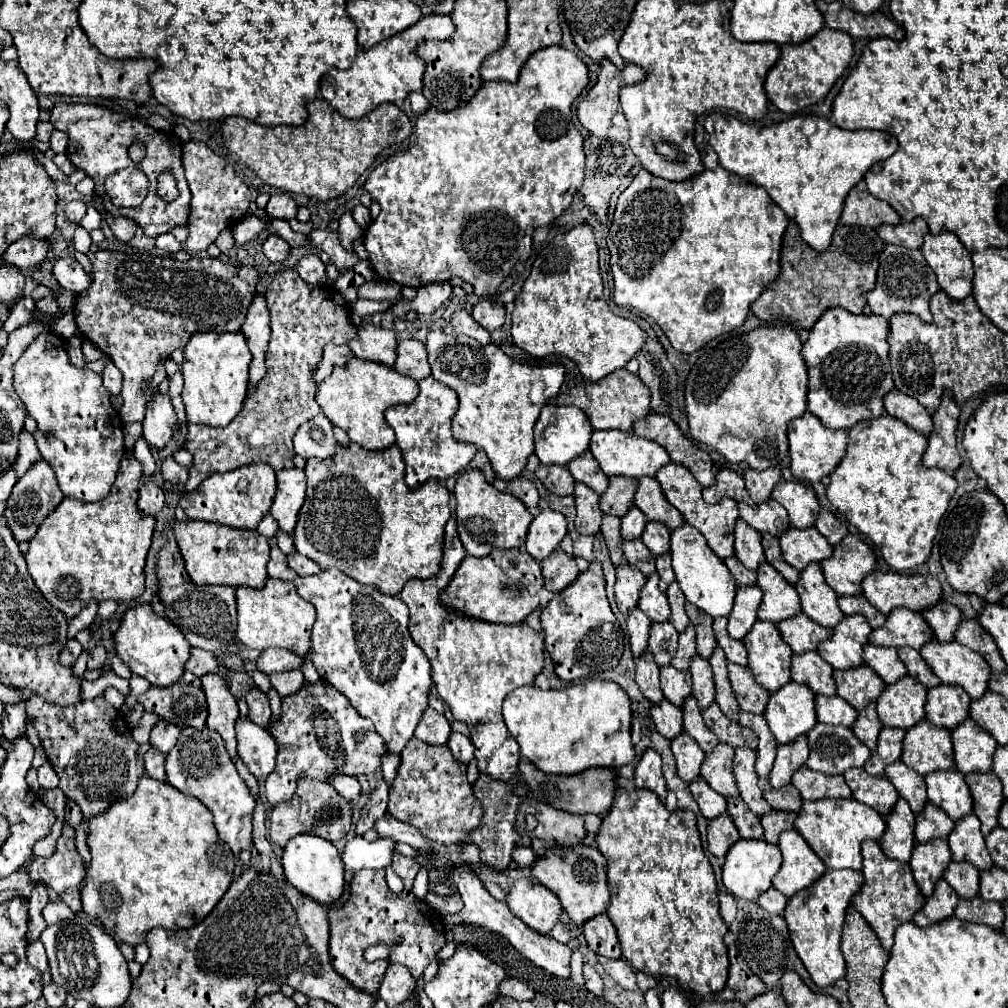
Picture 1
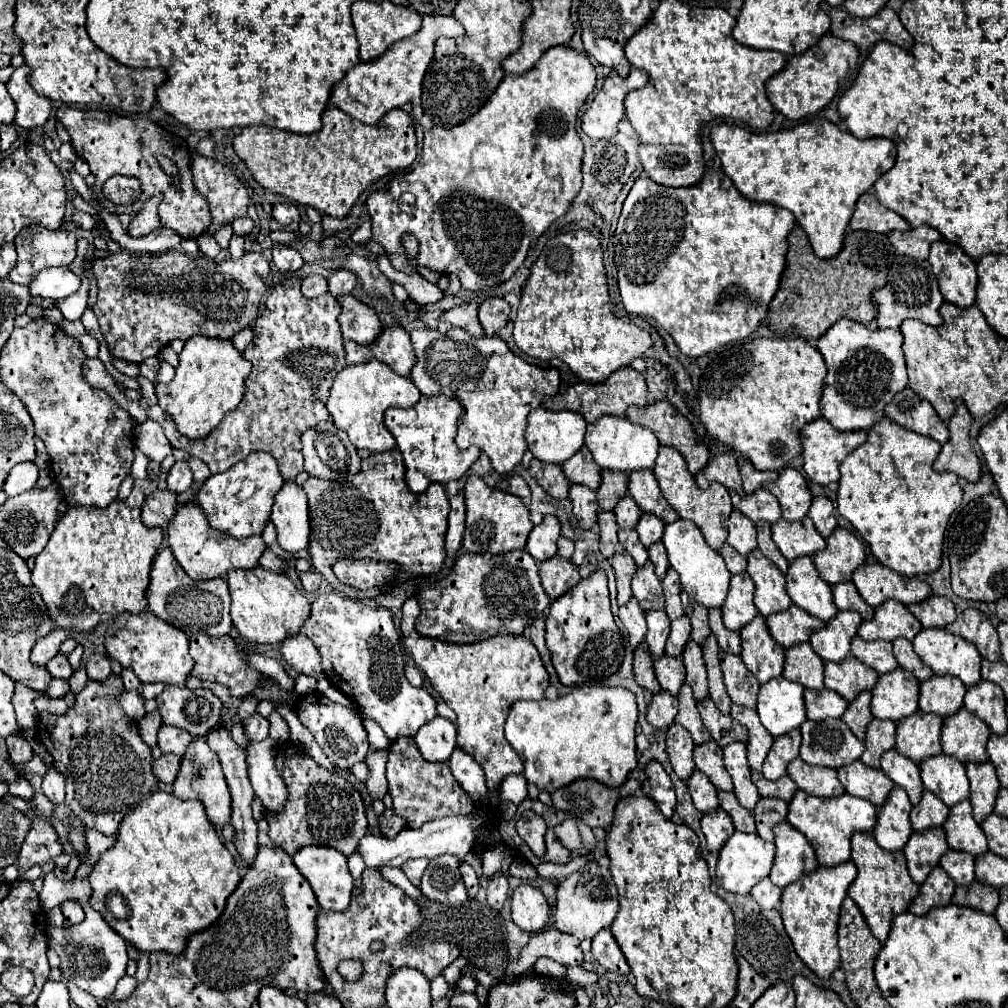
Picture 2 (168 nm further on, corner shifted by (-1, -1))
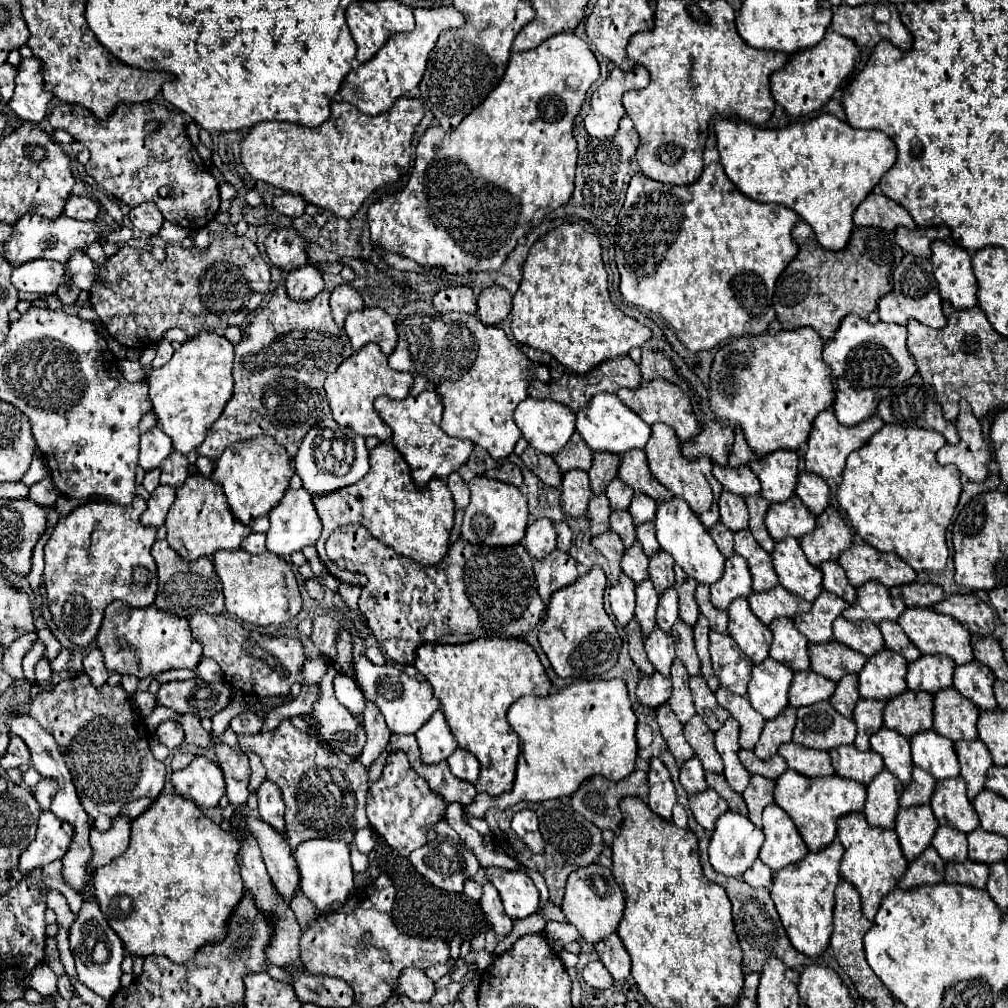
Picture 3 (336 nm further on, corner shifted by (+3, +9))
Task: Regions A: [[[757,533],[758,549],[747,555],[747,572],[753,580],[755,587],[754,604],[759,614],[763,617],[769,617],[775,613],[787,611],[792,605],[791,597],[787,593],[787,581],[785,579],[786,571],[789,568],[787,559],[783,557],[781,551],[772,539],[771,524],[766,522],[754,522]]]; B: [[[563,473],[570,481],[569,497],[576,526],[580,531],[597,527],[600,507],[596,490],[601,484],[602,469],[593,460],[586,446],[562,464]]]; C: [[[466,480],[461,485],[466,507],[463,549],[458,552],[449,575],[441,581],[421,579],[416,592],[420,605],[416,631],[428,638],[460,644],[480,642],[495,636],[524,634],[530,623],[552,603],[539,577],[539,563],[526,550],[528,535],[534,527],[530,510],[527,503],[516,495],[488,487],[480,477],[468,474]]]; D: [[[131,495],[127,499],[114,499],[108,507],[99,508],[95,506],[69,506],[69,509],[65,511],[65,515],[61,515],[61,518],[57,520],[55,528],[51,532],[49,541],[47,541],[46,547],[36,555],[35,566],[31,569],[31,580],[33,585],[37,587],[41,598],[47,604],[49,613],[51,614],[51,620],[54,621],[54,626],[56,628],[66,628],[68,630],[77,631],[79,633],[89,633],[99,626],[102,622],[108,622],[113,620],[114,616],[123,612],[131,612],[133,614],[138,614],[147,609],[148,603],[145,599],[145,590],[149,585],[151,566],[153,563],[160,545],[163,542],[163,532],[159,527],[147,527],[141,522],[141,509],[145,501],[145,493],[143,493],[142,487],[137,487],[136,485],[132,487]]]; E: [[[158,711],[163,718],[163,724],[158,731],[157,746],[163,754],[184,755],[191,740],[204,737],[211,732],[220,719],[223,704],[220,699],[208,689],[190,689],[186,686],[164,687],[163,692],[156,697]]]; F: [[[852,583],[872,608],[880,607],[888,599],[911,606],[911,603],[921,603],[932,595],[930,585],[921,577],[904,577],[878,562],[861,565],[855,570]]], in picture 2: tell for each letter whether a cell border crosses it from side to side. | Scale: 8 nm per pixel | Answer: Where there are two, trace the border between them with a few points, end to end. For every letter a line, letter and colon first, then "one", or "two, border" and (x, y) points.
A: two, border (757, 550), (760, 550), (784, 574)
B: two, border (570, 484), (585, 484), (595, 491)
C: two, border (463, 549), (477, 553), (502, 553), (521, 548), (525, 550)
D: one
E: two, border (163, 724), (166, 723), (183, 728), (194, 737)
F: one

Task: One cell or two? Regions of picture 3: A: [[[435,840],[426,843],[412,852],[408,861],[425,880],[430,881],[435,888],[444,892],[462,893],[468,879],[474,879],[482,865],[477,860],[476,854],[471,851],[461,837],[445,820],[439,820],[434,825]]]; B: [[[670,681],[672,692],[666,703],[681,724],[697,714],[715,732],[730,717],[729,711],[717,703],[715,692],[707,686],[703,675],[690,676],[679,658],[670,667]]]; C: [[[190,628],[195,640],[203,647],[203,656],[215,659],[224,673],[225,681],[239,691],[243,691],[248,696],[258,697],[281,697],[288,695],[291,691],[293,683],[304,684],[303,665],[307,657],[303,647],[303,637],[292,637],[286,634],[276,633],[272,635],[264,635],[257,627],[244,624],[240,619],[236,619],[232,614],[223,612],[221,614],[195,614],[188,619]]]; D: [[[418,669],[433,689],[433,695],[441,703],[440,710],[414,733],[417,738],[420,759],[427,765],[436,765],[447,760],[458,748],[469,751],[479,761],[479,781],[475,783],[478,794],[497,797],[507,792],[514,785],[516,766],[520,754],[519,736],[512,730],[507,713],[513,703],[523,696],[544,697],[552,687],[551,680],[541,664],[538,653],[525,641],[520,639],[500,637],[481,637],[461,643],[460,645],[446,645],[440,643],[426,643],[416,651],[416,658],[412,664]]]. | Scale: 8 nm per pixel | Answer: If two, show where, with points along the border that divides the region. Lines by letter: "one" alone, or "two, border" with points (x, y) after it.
A: one
B: two, border (690, 676), (688, 685), (696, 713)
C: one
D: two, border (441, 709), (444, 720), (459, 747)

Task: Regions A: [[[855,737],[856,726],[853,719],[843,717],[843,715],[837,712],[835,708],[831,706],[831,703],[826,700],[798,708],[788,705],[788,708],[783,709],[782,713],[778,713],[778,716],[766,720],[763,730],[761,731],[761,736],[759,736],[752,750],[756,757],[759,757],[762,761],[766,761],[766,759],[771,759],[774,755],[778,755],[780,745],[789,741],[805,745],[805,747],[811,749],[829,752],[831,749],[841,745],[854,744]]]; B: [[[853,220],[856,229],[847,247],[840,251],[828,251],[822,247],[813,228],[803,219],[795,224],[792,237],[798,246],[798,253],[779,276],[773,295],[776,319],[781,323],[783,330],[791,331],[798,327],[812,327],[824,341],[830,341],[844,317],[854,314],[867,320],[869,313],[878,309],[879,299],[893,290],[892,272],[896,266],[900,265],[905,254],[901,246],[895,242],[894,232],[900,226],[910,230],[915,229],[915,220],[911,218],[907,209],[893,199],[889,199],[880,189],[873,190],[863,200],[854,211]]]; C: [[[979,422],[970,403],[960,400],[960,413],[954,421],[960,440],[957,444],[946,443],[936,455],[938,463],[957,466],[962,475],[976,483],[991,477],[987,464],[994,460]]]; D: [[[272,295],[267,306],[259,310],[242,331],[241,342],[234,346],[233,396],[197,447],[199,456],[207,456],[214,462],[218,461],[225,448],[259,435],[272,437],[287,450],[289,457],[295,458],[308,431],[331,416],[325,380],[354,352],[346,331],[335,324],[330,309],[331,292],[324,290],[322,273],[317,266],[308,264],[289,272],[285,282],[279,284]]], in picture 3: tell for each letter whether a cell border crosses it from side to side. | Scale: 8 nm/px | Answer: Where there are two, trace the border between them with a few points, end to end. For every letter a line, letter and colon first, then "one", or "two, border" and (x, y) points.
A: two, border (796, 708), (795, 724), (792, 740)
B: two, border (856, 227), (866, 225), (879, 226), (893, 232)
C: one
D: two, border (284, 283), (285, 292), (292, 300), (309, 300), (321, 290), (324, 290)

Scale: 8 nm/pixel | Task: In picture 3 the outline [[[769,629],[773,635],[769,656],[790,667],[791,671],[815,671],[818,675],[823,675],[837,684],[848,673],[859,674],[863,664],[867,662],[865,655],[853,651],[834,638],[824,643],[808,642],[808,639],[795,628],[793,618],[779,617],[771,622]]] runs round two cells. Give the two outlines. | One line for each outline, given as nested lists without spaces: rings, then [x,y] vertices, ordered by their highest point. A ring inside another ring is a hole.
[[[779,617],[771,622],[769,629],[773,635],[769,656],[790,667],[791,671],[810,670],[808,639],[797,631],[793,618]]]
[[[834,638],[824,643],[808,642],[810,671],[831,679],[836,684],[848,673],[859,674],[867,657],[853,651]]]

